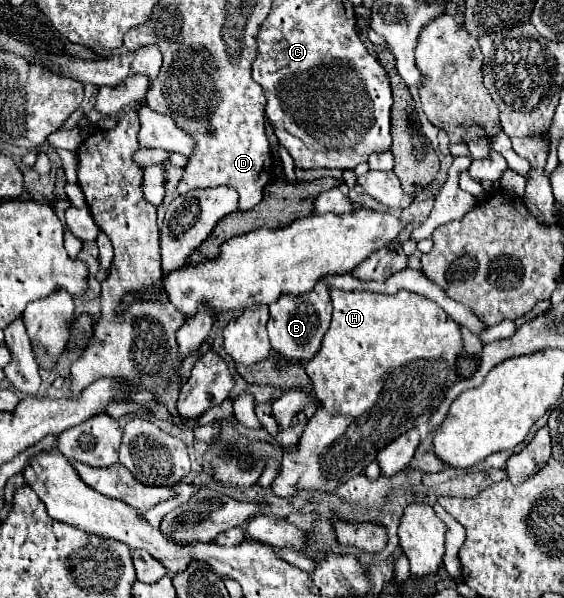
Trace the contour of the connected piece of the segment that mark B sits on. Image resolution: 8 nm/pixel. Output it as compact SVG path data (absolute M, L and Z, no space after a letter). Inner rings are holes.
M326 281L316 283L314 291L306 295L280 295L270 307L268 319L268 335L272 349L280 355L308 361L322 345L322 337L330 325L332 317L332 303L330 303L330 285Z

